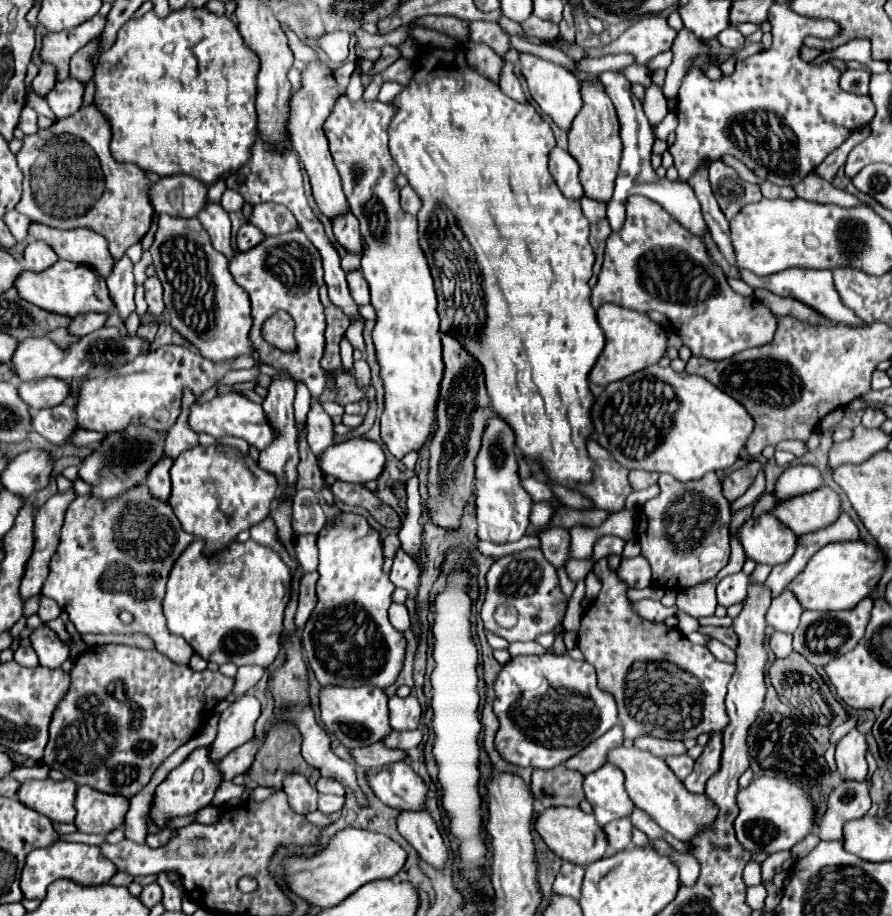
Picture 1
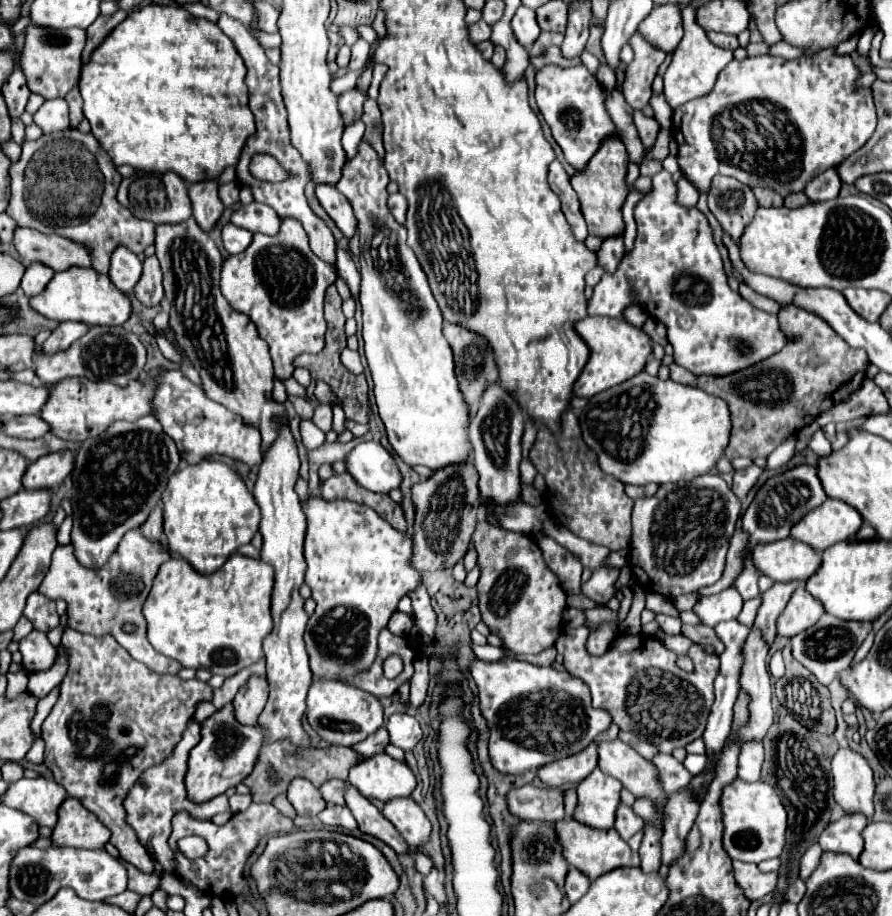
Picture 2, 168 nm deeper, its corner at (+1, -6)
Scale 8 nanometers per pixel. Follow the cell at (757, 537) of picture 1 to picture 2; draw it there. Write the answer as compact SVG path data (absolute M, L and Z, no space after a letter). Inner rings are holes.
M784 538L768 544L756 544L752 550L752 562L756 570L774 582L790 582L810 578L820 566L820 556L808 544Z

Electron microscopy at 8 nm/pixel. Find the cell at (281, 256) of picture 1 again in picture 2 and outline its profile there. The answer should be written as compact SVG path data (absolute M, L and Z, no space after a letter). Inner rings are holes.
M284 218L278 236L264 236L264 234L254 234L252 244L236 256L230 256L222 264L222 280L220 288L230 306L238 312L246 312L250 320L256 324L258 334L268 342L270 346L270 356L274 362L274 374L280 380L286 380L292 376L294 366L292 360L302 354L318 354L324 346L324 332L326 332L326 320L322 312L324 304L324 292L330 284L334 284L336 274L322 262L308 246L308 236L302 228L300 222L292 218Z

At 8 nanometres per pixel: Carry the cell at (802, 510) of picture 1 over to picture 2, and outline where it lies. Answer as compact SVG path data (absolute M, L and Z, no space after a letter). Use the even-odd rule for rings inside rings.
M828 498L822 506L810 510L800 522L796 522L790 536L824 552L828 546L852 538L860 524L862 516L854 508L842 500Z

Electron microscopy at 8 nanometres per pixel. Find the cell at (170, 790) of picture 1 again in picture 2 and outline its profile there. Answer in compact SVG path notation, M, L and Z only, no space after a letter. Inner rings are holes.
M232 704L218 710L214 716L202 722L202 740L190 750L188 758L188 772L186 772L186 792L194 804L204 804L210 798L224 794L228 788L240 784L252 770L260 746L262 734L258 734L258 726L242 726L234 720Z

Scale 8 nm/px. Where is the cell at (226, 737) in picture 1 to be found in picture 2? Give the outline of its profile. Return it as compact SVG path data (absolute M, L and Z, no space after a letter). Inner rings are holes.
M250 678L246 686L242 686L234 698L234 718L244 726L256 726L258 714L266 704L266 678Z

